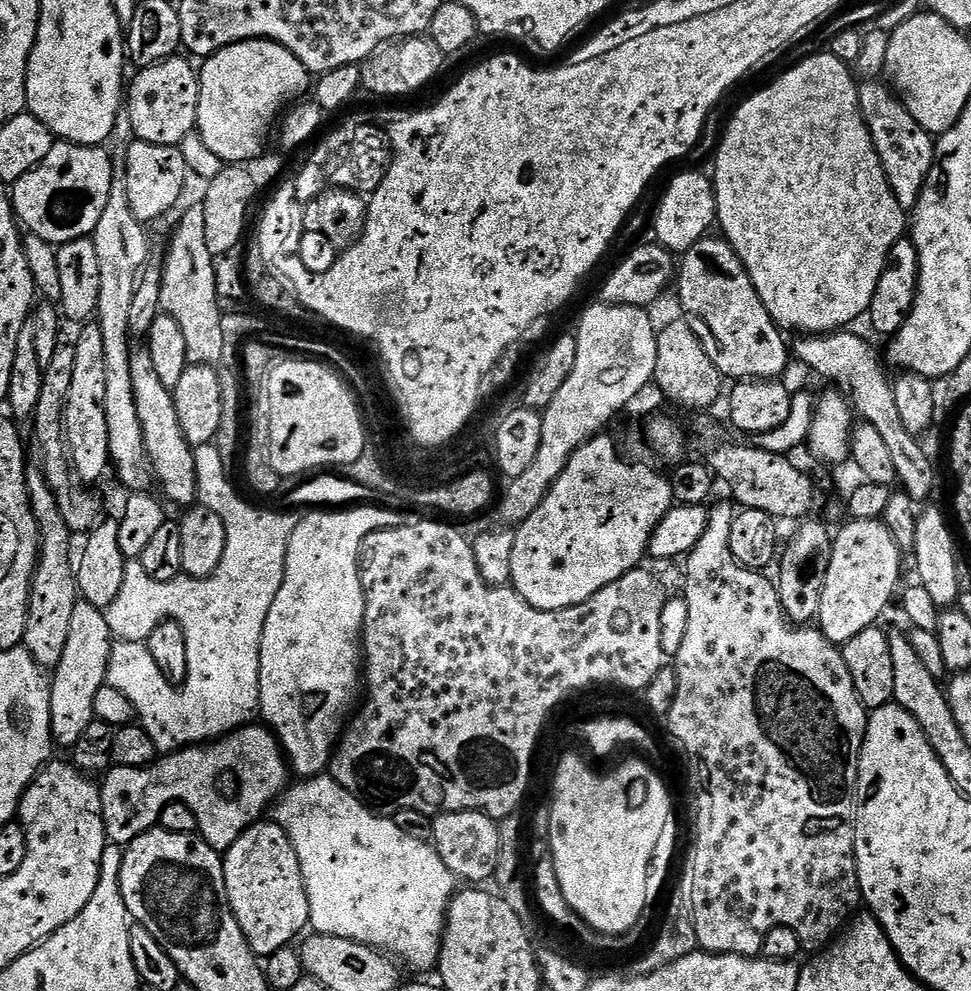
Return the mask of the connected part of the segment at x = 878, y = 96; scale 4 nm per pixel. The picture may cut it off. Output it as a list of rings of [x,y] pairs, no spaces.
[[[864,82],[859,85],[860,113],[864,115],[868,133],[898,202],[904,209],[911,210],[915,208],[922,186],[936,161],[934,136],[918,126],[918,122],[914,122],[899,95],[893,94],[887,87],[884,89],[880,84],[882,83]]]

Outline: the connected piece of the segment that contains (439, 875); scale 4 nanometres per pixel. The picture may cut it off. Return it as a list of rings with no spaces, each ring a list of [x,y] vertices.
[[[332,775],[308,778],[303,784],[304,796],[285,795],[275,805],[274,820],[288,835],[298,854],[310,902],[308,918],[311,927],[319,934],[368,944],[420,972],[428,972],[431,968],[433,971],[440,959],[440,942],[444,938],[448,904],[458,891],[457,876],[449,870],[446,862],[442,862],[429,841],[410,838],[410,834],[398,830],[395,819],[373,812]]]

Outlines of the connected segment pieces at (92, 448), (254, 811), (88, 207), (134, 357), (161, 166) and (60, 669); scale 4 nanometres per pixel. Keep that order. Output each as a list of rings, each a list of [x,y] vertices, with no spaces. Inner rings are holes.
[[[88,322],[81,328],[84,329],[80,337],[77,335],[74,340],[74,379],[70,382],[68,401],[64,407],[64,434],[66,451],[75,475],[88,485],[102,479],[104,471],[110,468],[106,430],[106,349],[102,347],[99,323]]]
[[[245,725],[202,745],[188,745],[146,767],[113,767],[100,788],[105,837],[113,844],[126,846],[159,825],[162,810],[170,801],[182,801],[194,812],[197,833],[212,849],[226,852],[245,829],[263,817],[262,812],[283,793],[286,782],[280,748],[275,738],[258,725]]]
[[[53,143],[50,154],[46,154],[46,158],[42,158],[34,170],[22,174],[22,178],[11,185],[12,206],[19,223],[31,235],[53,246],[91,237],[92,231],[98,226],[98,218],[102,218],[102,210],[106,210],[106,202],[110,202],[114,161],[108,157],[106,149],[104,146],[87,144]]]
[[[132,350],[129,351],[129,356],[130,382],[134,382],[134,406],[138,406],[138,422],[142,422],[144,449],[148,451],[148,463],[152,465],[158,488],[160,484],[161,490],[174,503],[191,505],[197,499],[194,448],[182,434],[182,426],[178,426],[178,410],[174,410],[172,389],[162,386],[154,358],[150,358],[147,350]]]
[[[133,139],[127,145],[122,161],[124,181],[126,182],[126,198],[130,198],[130,210],[134,210],[134,218],[141,222],[160,220],[180,200],[184,192],[184,183],[190,180],[186,166],[186,158],[179,147],[158,146],[150,142]]]
[[[83,598],[77,599],[74,615],[70,617],[70,634],[66,638],[66,648],[50,676],[52,693],[52,738],[64,750],[70,750],[82,738],[86,726],[94,719],[96,695],[105,691],[108,679],[108,663],[112,657],[114,637],[107,625],[105,613]]]

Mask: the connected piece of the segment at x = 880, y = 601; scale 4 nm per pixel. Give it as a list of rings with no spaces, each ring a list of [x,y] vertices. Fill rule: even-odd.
[[[849,519],[847,523],[840,533],[835,533],[832,542],[832,557],[826,570],[826,586],[822,586],[818,617],[820,632],[837,646],[848,644],[854,634],[862,634],[862,630],[873,627],[879,621],[876,619],[887,610],[896,587],[897,592],[901,587],[902,549],[883,519]]]

